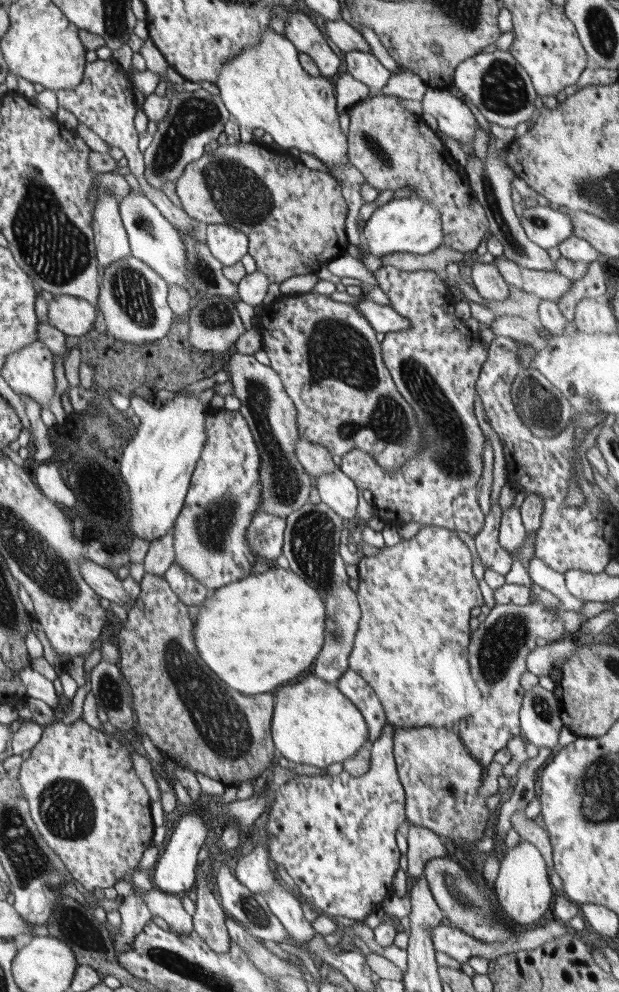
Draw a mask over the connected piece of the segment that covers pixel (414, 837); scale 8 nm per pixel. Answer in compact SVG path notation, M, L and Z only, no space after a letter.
M409 824L407 837L409 881L412 882L423 875L425 864L432 859L445 858L450 847L442 843L440 835L424 826Z

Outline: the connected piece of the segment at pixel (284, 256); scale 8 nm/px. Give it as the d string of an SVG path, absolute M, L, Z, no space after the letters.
M251 140L216 146L211 153L205 152L187 164L175 185L182 210L188 216L204 225L227 224L247 234L249 253L257 260L257 270L266 273L271 283L298 275L319 274L327 263L347 254L349 242L344 220L348 204L342 196L341 183L330 172L306 167L293 151L274 150Z

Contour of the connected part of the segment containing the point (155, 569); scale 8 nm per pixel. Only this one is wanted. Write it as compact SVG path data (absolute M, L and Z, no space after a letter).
M168 531L160 539L154 540L150 544L146 558L144 558L144 574L154 574L154 576L164 576L174 563L174 533Z

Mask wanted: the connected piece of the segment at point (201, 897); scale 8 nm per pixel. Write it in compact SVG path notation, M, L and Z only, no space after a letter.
M203 862L197 865L195 874L197 875L197 899L196 913L193 916L193 930L199 934L202 940L214 951L225 953L229 951L231 945L230 933L227 931L227 914L222 906L216 901L216 896L212 893L206 868L202 869Z

